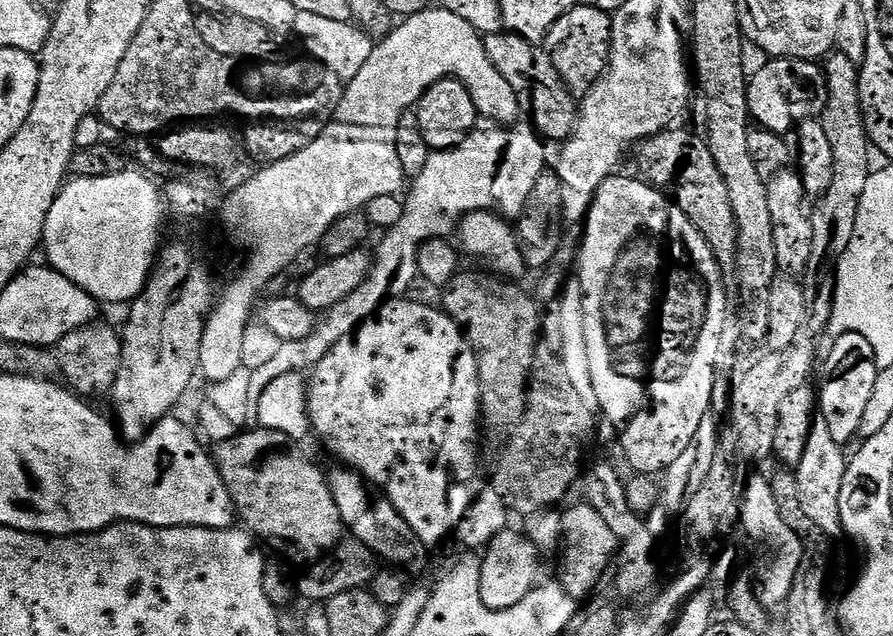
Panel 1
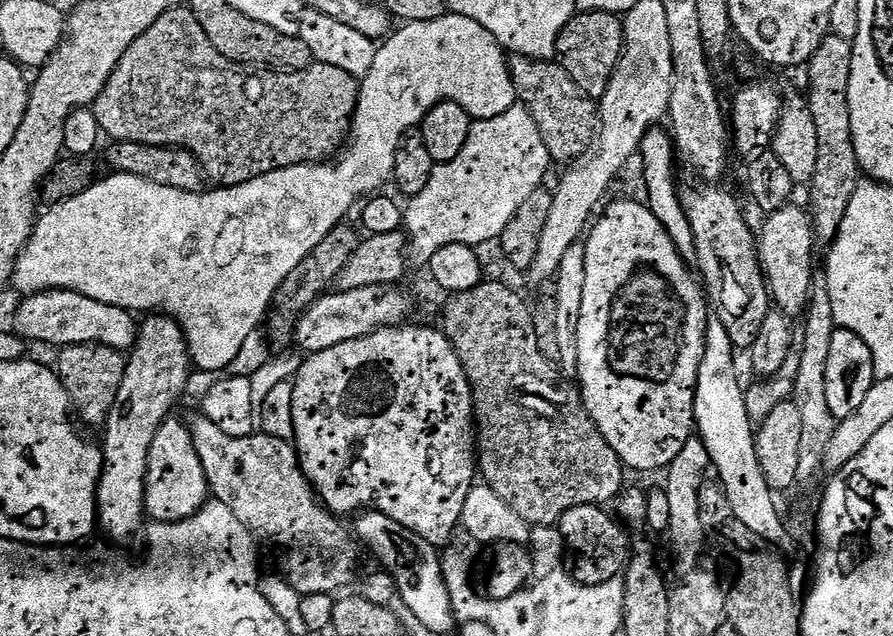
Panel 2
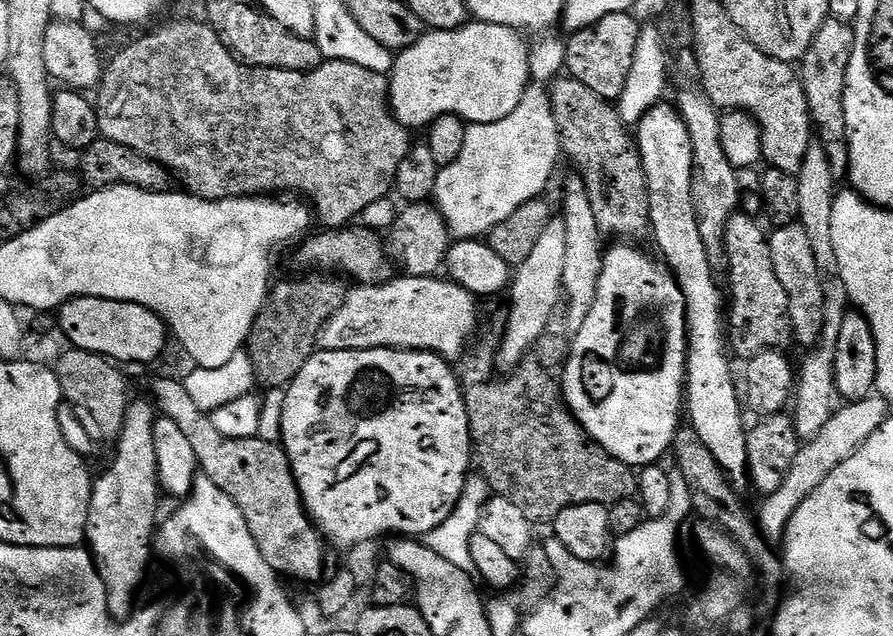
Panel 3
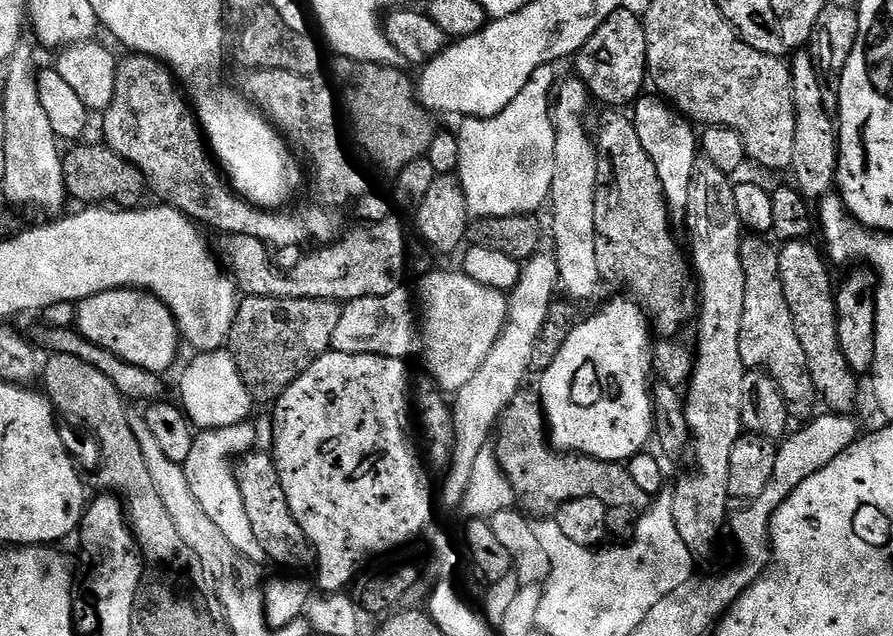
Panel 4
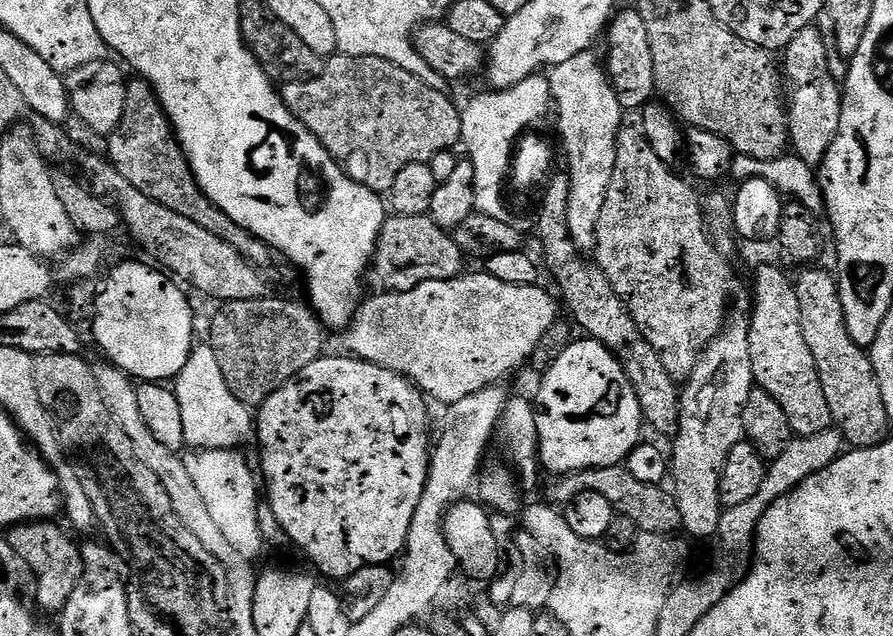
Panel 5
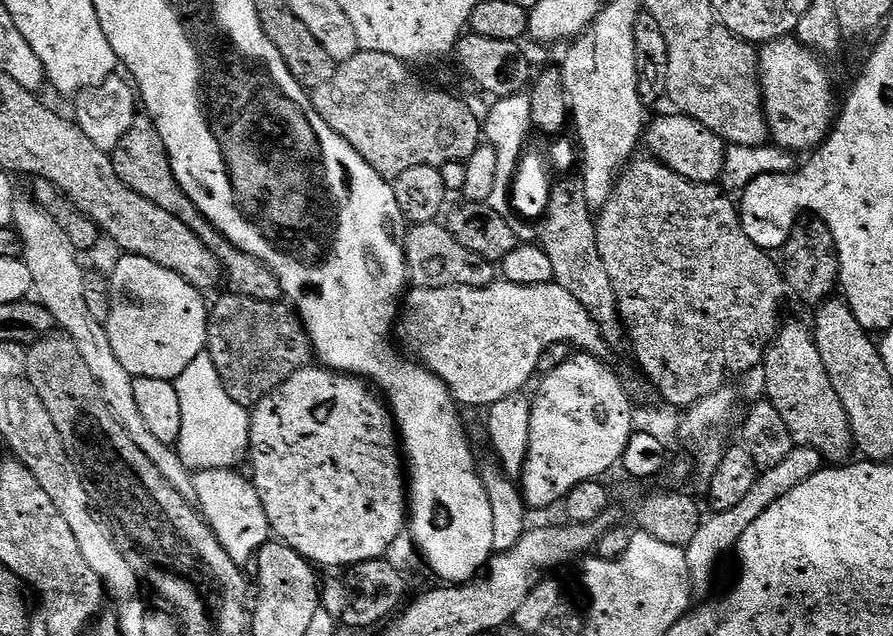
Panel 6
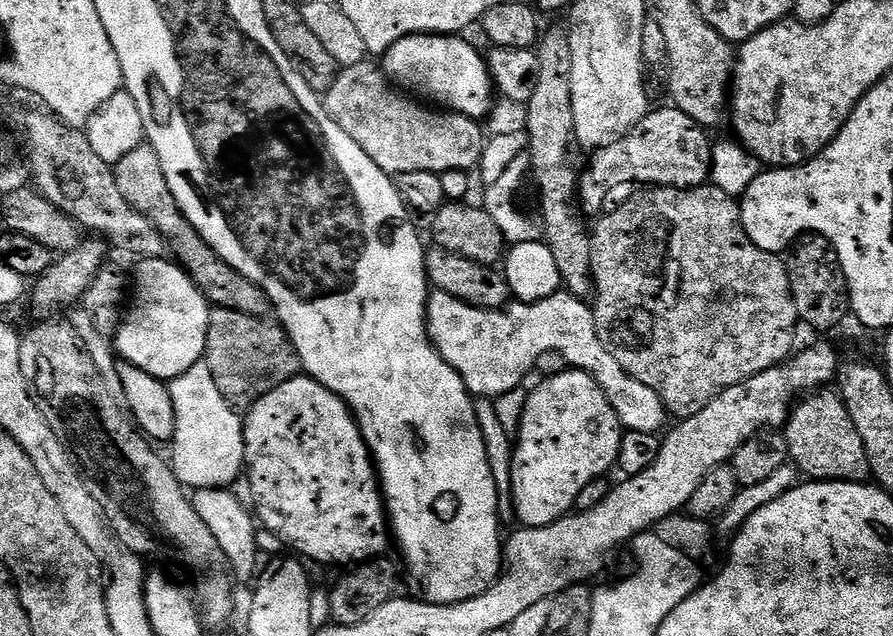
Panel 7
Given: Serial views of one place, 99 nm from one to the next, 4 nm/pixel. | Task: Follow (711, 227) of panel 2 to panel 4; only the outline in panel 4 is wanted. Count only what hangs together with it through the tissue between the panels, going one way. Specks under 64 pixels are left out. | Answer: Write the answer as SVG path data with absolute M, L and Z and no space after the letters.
M752 234L742 242L742 270L746 270L746 306L742 306L742 334L738 338L738 346L742 349L742 362L748 370L759 369L776 380L788 407L789 417L793 421L800 420L796 422L807 422L813 419L817 411L816 404L818 405L814 378L806 362L806 353L802 351L802 342L798 342L798 334L794 330L794 314L790 314L786 290L782 290L782 270L777 245L767 244L764 240L767 239L763 235Z

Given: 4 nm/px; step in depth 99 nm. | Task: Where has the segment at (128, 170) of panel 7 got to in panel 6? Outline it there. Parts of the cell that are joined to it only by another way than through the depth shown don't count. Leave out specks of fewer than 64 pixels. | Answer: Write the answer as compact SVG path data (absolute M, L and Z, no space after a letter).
M146 114L137 115L134 126L126 132L126 138L118 142L118 146L110 153L114 162L114 170L134 194L142 194L142 198L147 198L154 202L154 206L162 206L166 214L174 214L178 222L184 222L198 238L216 256L216 261L220 264L220 270L226 284L229 284L231 291L238 296L246 298L256 298L258 302L270 302L271 304L281 303L284 291L280 286L280 280L274 278L274 274L262 262L258 262L250 254L238 250L234 242L227 240L221 232L210 223L190 202L186 196L186 190L178 184L178 178L174 178L174 170L170 166L170 158L166 154L166 146L162 142L162 134L154 126L154 122Z

